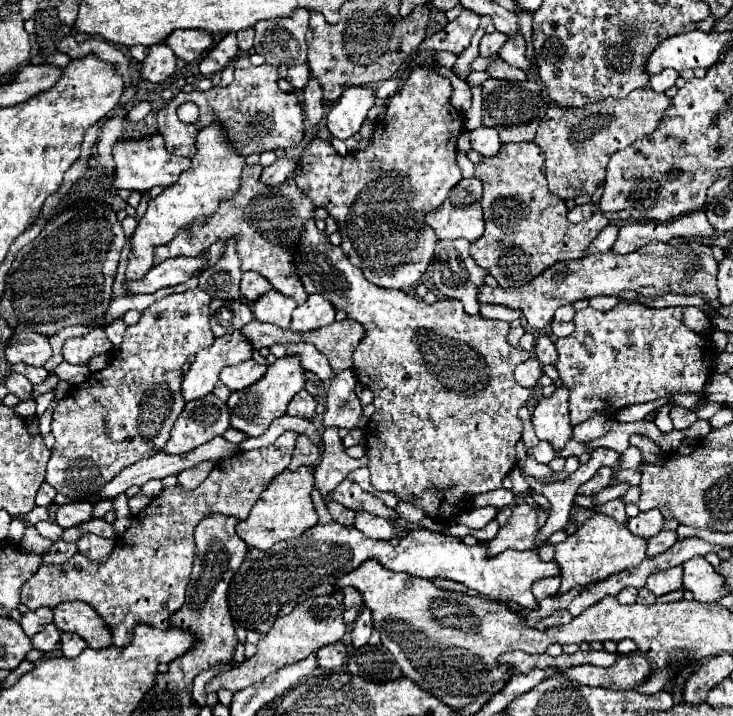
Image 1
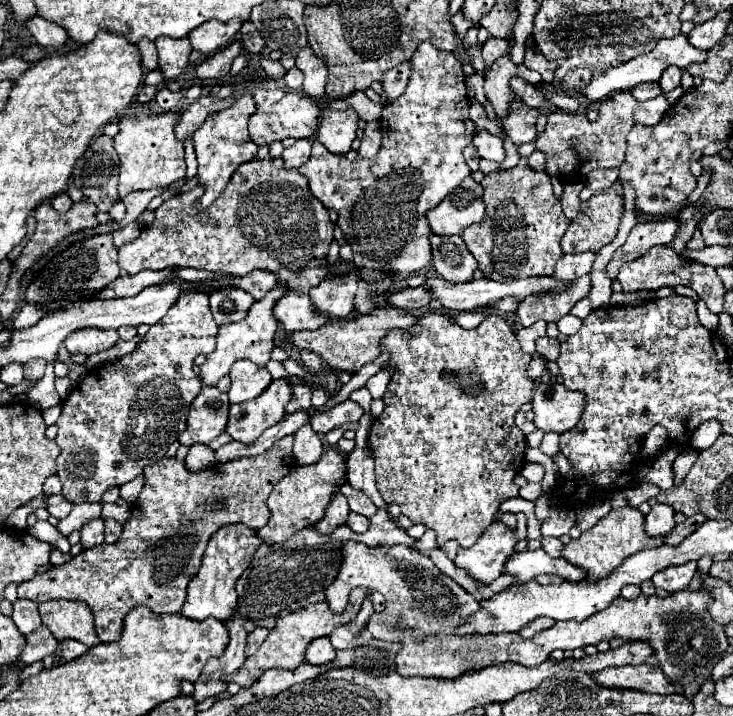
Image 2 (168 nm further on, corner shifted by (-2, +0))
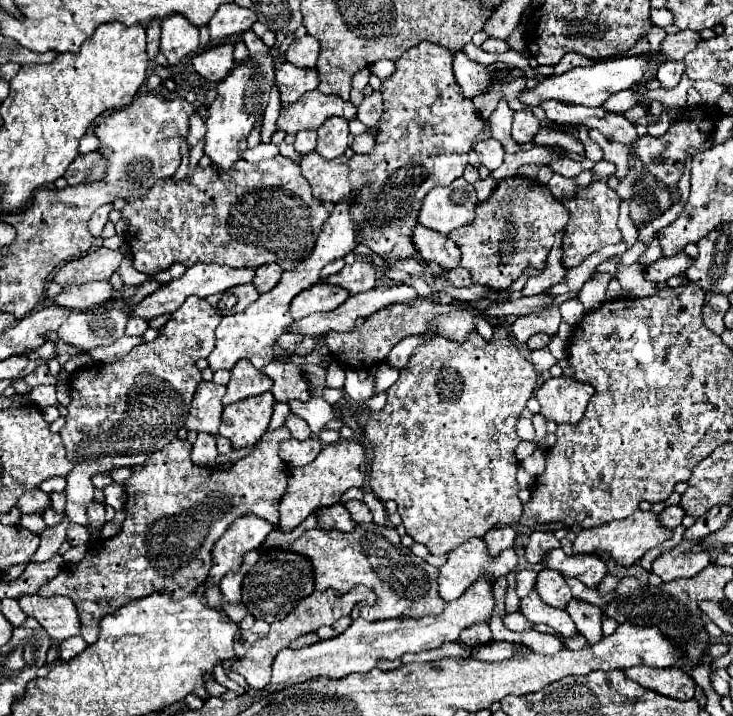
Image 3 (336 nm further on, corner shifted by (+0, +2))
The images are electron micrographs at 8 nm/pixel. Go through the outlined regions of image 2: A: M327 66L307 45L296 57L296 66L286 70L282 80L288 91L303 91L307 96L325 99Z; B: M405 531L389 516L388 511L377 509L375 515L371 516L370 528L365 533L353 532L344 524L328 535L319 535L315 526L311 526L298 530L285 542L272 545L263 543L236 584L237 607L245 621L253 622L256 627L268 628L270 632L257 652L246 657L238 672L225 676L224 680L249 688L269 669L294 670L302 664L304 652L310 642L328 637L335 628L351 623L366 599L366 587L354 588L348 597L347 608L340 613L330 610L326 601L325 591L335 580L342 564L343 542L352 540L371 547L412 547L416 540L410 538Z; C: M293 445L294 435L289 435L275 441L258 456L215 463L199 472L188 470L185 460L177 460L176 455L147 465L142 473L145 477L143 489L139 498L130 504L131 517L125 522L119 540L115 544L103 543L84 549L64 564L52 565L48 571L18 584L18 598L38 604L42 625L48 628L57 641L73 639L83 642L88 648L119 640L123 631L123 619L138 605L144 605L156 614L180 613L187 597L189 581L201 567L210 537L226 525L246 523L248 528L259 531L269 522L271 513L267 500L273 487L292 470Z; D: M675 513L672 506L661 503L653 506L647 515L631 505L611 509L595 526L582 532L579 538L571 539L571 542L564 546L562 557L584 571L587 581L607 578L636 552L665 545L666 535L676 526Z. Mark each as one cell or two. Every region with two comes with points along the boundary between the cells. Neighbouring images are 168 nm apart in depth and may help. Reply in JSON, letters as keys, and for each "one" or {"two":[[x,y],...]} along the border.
{"A":{"two":[[296,66],[303,75],[302,90]]},"B":{"two":[[325,601],[309,603],[304,607],[283,615],[275,622],[270,631]]},"C":{"two":[[38,604],[51,598],[83,601],[92,611],[94,631],[100,642]]},"D":{"two":[[646,515],[644,531],[651,535],[665,536]]}}

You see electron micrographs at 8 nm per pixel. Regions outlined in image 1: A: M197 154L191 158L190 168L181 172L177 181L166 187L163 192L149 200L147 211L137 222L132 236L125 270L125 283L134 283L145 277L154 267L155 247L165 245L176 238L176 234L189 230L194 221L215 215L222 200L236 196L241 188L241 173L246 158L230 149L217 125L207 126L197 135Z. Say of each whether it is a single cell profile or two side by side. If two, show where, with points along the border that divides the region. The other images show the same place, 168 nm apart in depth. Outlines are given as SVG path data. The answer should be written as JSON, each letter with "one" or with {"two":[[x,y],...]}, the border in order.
{"A":"one"}

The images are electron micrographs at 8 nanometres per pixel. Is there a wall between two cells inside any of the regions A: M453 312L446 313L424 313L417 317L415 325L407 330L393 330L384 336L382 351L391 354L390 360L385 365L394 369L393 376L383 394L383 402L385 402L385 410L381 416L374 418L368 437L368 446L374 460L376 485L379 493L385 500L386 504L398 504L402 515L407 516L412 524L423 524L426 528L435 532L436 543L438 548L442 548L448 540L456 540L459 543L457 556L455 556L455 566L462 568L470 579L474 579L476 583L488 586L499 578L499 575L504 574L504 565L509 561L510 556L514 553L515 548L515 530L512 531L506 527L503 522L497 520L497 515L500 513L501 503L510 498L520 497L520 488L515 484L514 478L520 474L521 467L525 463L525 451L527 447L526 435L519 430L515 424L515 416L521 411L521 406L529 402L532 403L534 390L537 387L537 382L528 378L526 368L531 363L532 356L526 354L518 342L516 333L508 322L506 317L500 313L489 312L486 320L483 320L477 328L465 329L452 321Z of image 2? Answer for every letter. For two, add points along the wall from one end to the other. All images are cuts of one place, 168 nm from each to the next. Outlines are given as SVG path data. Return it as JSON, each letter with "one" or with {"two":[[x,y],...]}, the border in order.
{"A":{"two":[[496,520],[471,545],[461,548]]}}

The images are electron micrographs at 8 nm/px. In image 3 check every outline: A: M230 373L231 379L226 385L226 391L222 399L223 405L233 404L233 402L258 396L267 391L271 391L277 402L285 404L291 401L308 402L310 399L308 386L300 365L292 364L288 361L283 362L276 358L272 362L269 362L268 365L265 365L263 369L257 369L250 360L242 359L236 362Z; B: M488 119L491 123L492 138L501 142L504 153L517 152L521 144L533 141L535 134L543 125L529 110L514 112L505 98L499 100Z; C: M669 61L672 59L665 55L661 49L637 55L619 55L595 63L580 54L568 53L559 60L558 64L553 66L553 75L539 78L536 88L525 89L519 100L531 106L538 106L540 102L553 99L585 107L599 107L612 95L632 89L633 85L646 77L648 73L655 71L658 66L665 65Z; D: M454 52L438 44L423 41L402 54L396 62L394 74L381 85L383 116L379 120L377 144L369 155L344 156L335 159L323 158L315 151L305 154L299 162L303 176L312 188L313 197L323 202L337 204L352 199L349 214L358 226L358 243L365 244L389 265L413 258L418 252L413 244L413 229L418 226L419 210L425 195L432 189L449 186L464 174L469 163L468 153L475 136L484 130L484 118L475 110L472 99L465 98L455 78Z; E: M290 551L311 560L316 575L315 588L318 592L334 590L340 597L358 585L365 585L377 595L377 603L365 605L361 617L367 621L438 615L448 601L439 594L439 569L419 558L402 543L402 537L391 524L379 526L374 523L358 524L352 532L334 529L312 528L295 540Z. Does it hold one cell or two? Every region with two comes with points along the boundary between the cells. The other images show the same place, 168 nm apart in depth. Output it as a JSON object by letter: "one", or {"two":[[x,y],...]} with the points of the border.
{"A":{"two":[[262,369],[272,381],[271,390]]},"B":{"two":[[514,112],[511,120],[511,136],[519,145]]},"C":{"two":[[592,63],[572,67],[560,74],[553,75]]},"D":"one","E":"one"}

